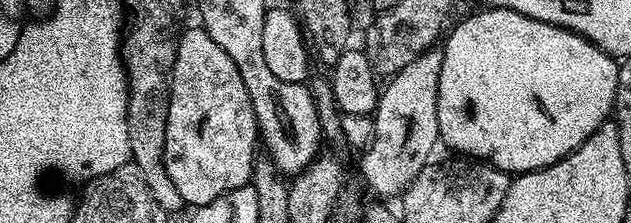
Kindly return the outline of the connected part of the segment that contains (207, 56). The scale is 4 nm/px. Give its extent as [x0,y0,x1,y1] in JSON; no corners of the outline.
[164,28,258,207]

